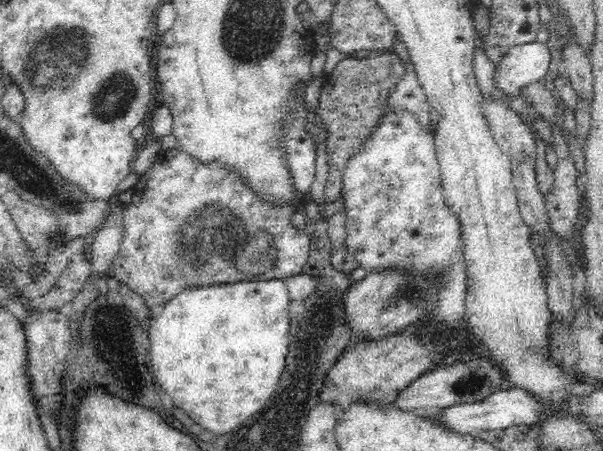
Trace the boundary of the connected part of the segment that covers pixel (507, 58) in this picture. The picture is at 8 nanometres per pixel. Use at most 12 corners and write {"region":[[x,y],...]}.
{"region":[[547,43],[508,49],[493,83],[497,92],[522,97],[543,80]]}

